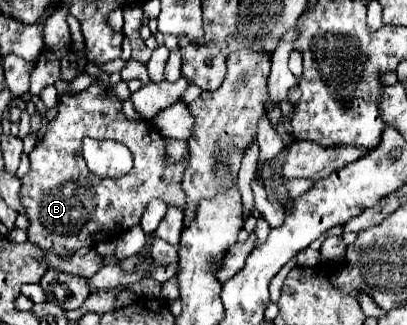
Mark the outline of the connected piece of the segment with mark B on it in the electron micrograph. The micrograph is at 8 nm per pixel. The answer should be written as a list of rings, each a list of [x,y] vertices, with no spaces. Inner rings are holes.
[[[91,85],[89,89],[75,93],[75,95],[61,95],[57,117],[49,123],[43,141],[29,153],[29,159],[31,159],[31,169],[21,181],[23,183],[21,185],[21,203],[31,221],[27,235],[29,235],[31,243],[35,243],[43,249],[51,249],[57,255],[67,255],[81,247],[95,247],[101,241],[113,241],[113,239],[121,237],[131,227],[139,225],[139,219],[151,199],[159,197],[167,205],[185,209],[187,197],[185,197],[181,181],[183,181],[183,171],[187,169],[189,153],[183,159],[179,159],[179,163],[171,163],[165,153],[165,137],[159,133],[159,129],[153,123],[129,121],[121,111],[121,101],[111,99],[107,95],[107,91],[101,89],[99,85]],[[83,137],[113,139],[113,141],[127,145],[135,157],[133,169],[119,179],[101,179],[101,177],[93,175],[87,169],[83,155],[81,155]]]

